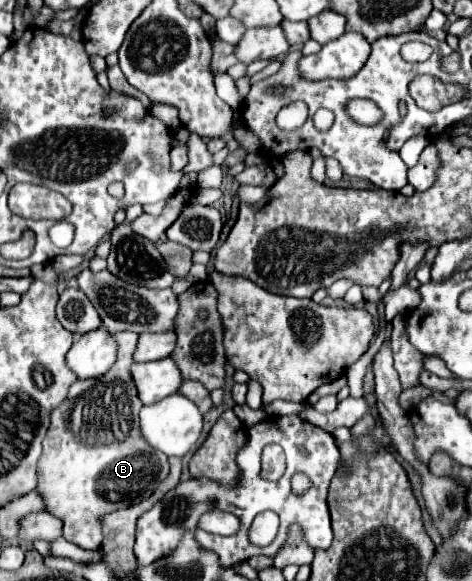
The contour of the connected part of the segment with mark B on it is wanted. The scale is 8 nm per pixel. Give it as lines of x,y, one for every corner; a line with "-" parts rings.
121,332
113,334
119,344
117,352
117,362
109,368
99,378
87,378
87,380
77,380
69,394
67,400
61,404
51,414
51,430
45,436
43,442
43,456
39,462
39,484
37,488
41,490
45,498
47,510
63,520
63,536
65,540
87,548
95,550
103,544
103,522
101,518
109,512
115,512
119,508
137,504
139,500
145,500
155,492
155,488
167,478
169,474
169,462
167,456
153,446
147,444
147,440
141,434
139,428
139,410
143,408
143,402
137,396
137,386
131,376
131,364
133,352
137,348
139,334
133,332

